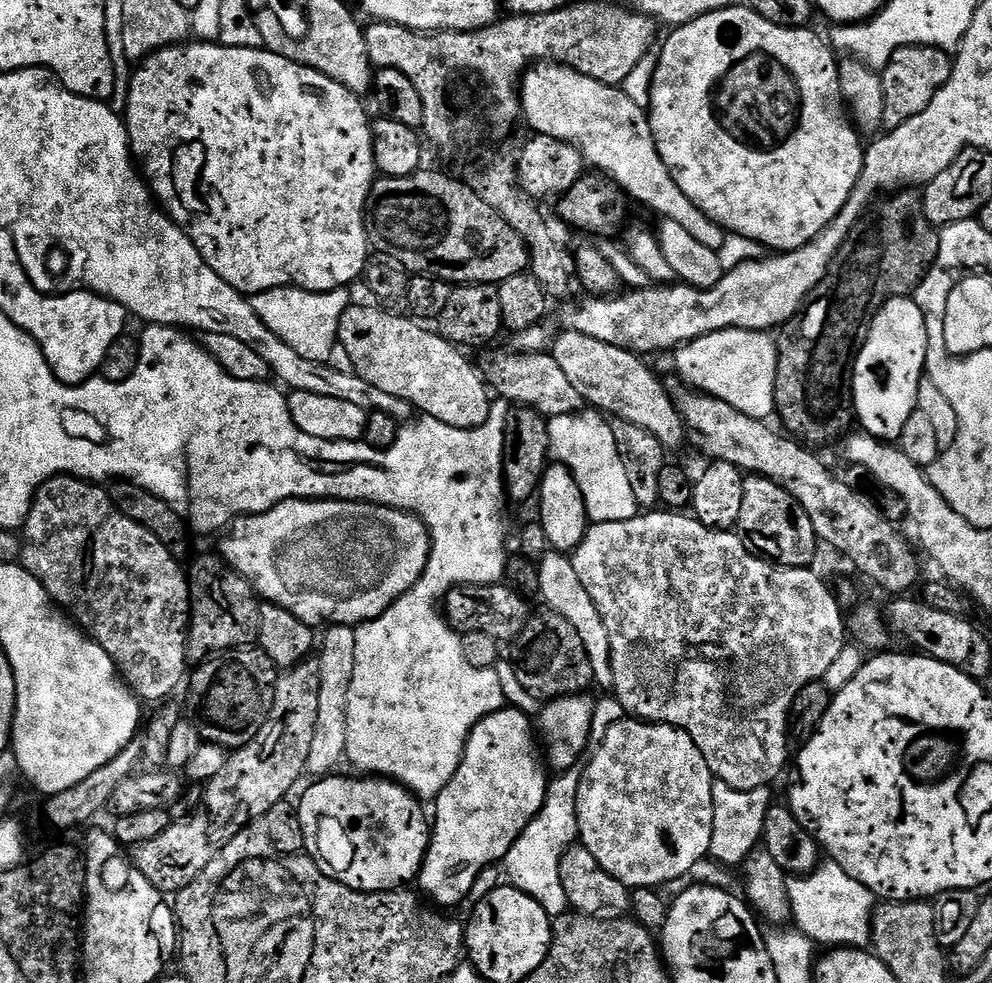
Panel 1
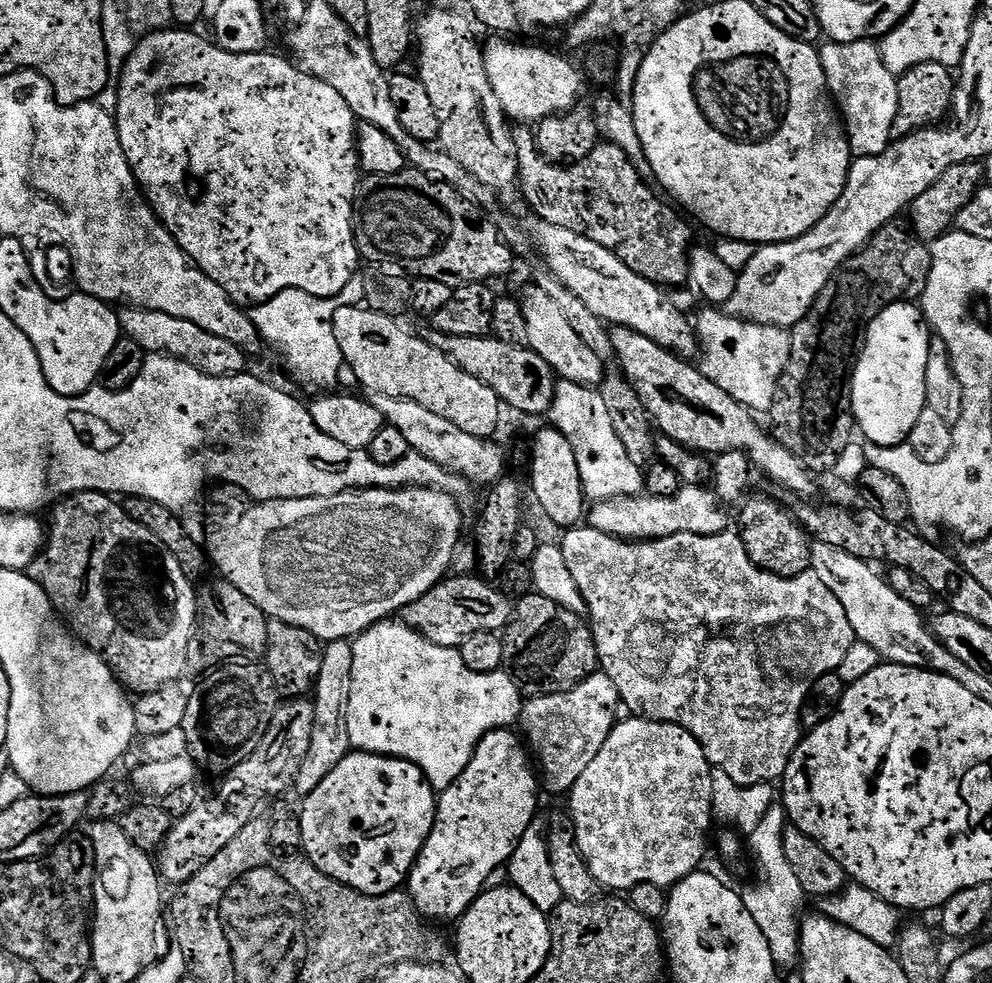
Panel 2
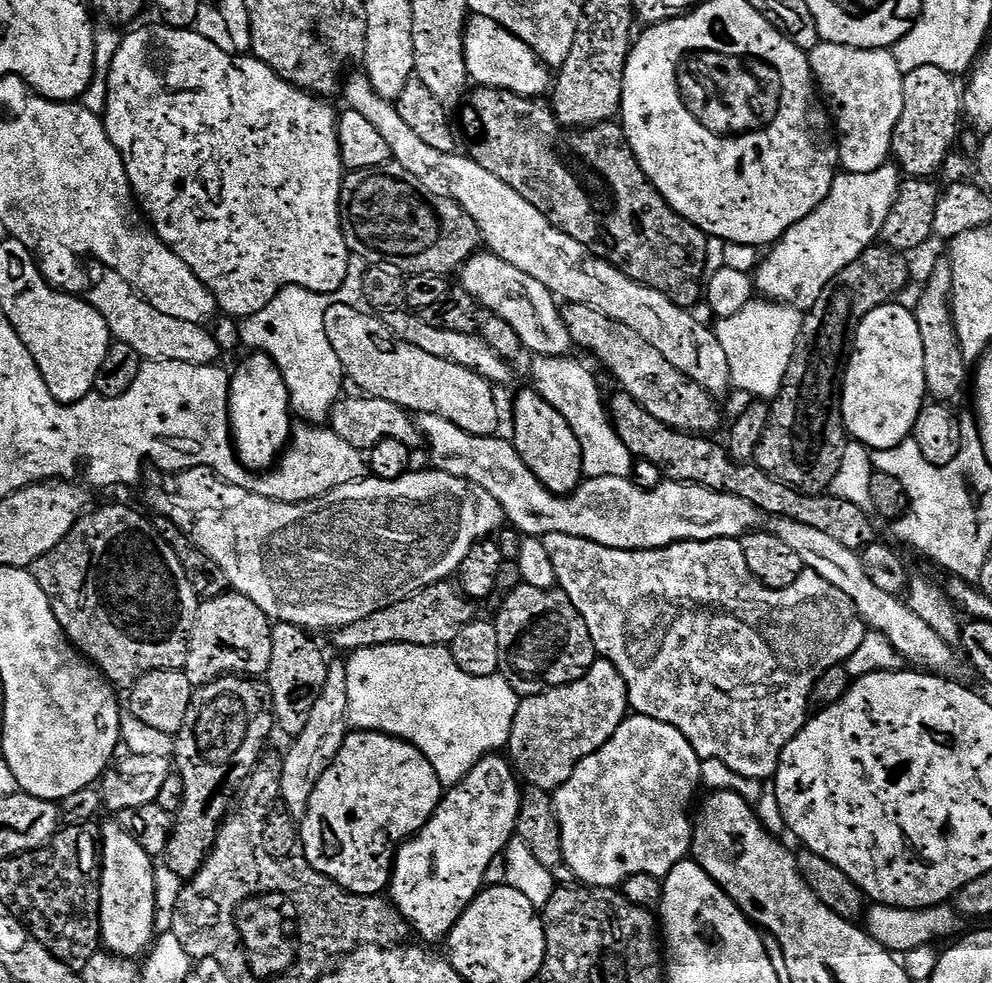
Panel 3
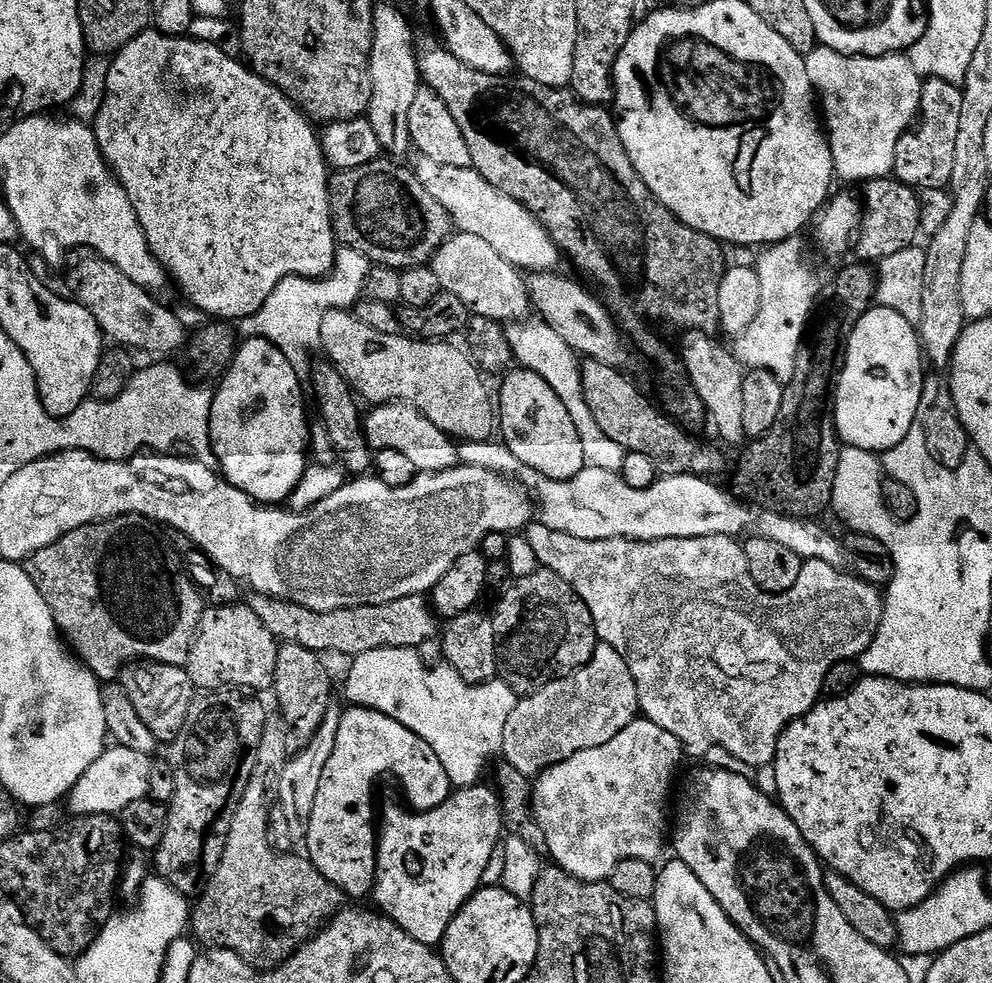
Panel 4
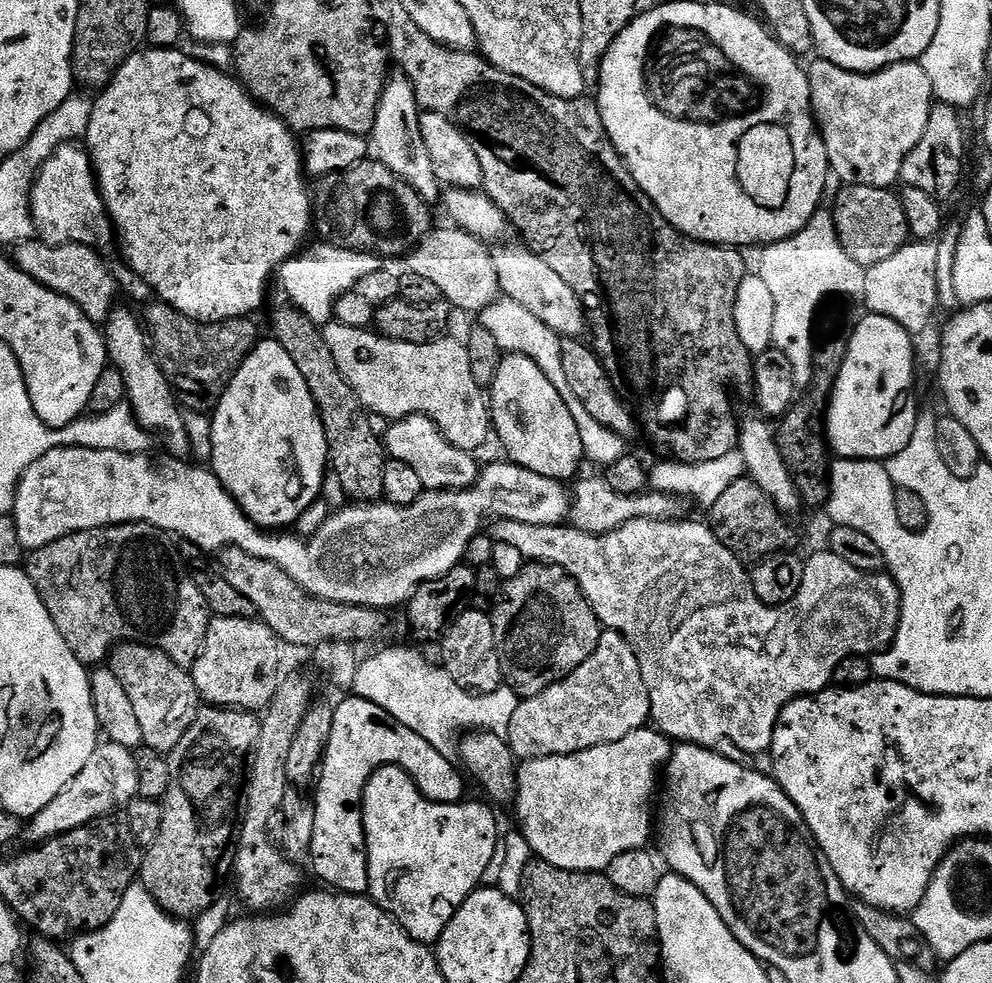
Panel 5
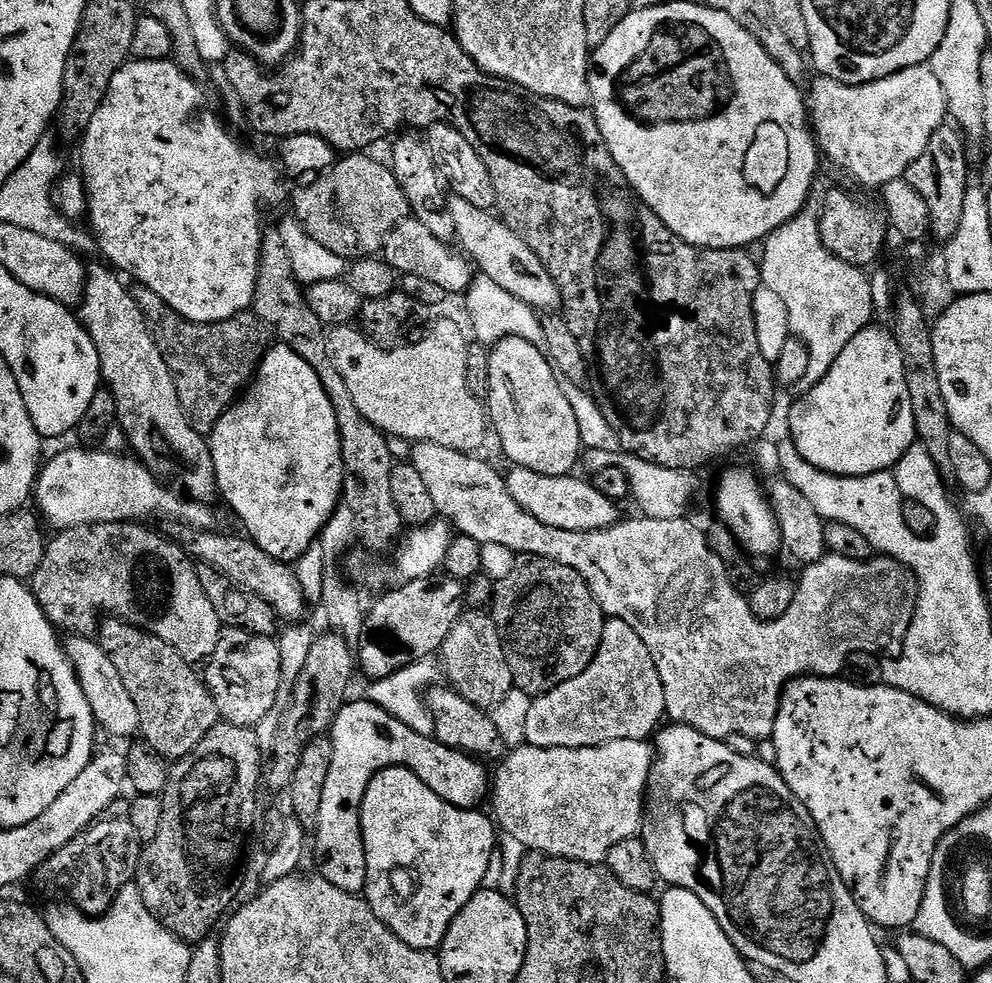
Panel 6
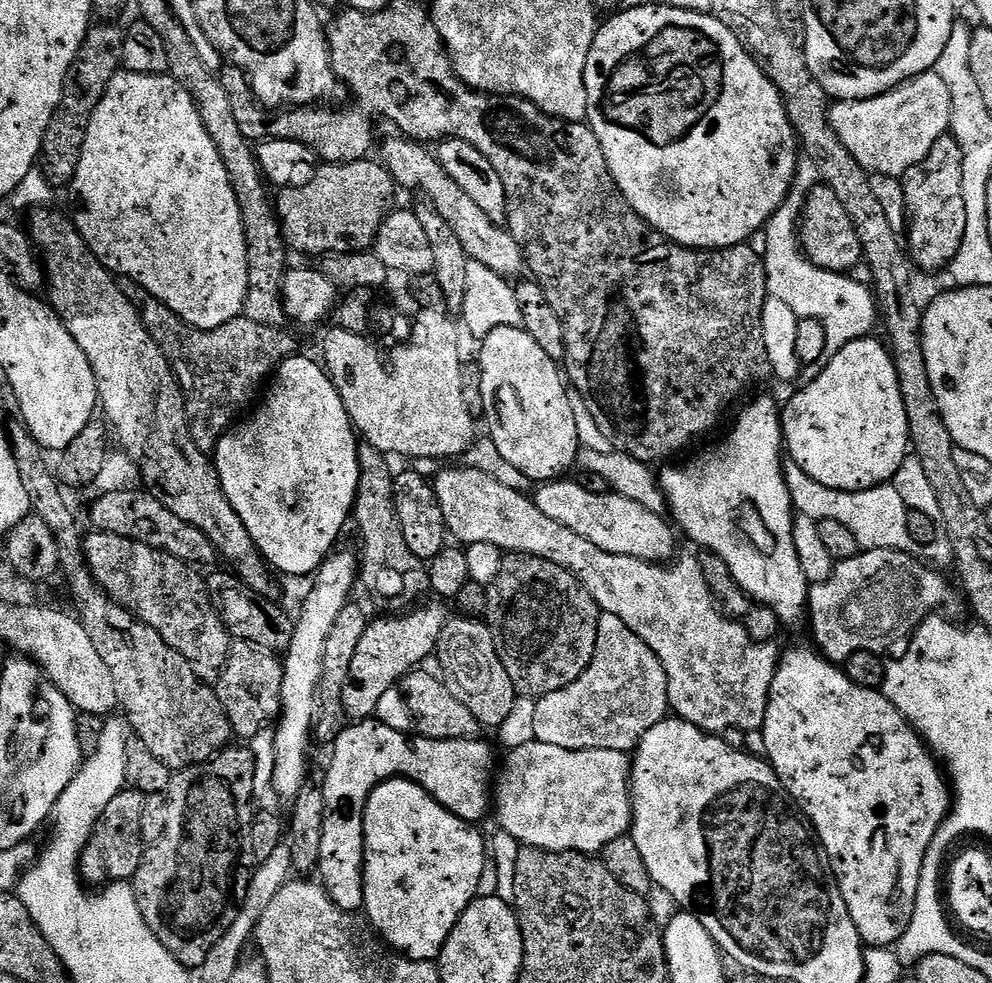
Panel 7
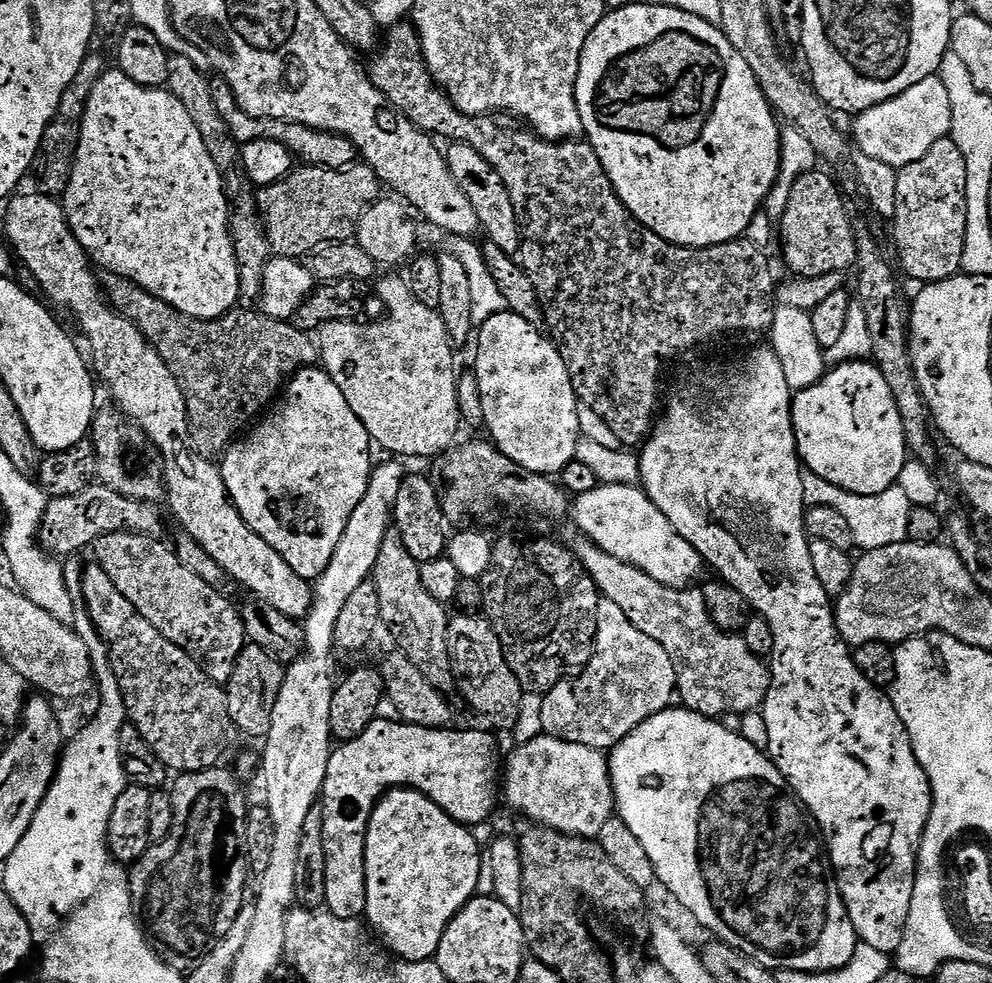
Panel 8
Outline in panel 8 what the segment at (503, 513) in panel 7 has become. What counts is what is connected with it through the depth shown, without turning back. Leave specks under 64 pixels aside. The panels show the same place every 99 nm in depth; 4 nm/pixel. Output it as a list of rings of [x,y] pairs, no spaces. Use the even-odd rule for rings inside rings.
[[[579,539],[570,544],[570,551],[588,571],[601,597],[614,602],[614,606],[618,606],[618,610],[622,610],[622,614],[626,614],[626,618],[630,618],[630,622],[634,622],[634,626],[642,630],[642,634],[654,638],[654,642],[658,642],[658,646],[662,646],[662,650],[670,654],[670,662],[674,662],[678,700],[683,707],[713,718],[728,718],[724,716],[740,718],[745,713],[757,711],[763,705],[768,693],[769,665],[761,657],[753,655],[746,646],[743,635],[729,634],[714,626],[704,601],[704,593],[699,587],[662,586],[662,582],[654,582],[650,574],[642,574],[642,570],[626,562],[618,562],[618,558],[606,554],[606,550],[598,547],[593,540]]]

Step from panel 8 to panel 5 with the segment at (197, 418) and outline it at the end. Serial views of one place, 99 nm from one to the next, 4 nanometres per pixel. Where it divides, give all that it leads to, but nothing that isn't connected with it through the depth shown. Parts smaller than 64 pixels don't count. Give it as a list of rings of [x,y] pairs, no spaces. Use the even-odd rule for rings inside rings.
[[[152,302],[145,308],[148,309],[142,313],[142,320],[146,325],[146,335],[154,359],[160,363],[164,375],[174,381],[177,389],[184,388],[185,394],[192,399],[188,404],[189,409],[187,408],[189,413],[211,413],[220,400],[220,395],[228,389],[238,366],[242,366],[242,362],[258,342],[255,319],[241,318],[203,324],[175,312],[163,302]]]

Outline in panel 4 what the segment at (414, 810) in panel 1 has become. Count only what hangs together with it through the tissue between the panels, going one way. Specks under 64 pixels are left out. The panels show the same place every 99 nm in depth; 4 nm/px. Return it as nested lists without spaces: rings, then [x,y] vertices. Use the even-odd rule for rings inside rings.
[[[349,707],[340,720],[338,742],[334,744],[334,754],[330,754],[330,762],[326,762],[326,770],[322,778],[322,786],[318,786],[318,798],[314,800],[314,814],[308,823],[307,859],[334,886],[344,891],[345,897],[373,895],[376,886],[376,850],[378,847],[378,808],[372,805],[376,796],[376,783],[383,776],[392,775],[400,780],[404,792],[408,795],[407,803],[415,811],[429,812],[452,797],[454,791],[450,782],[450,774],[446,774],[446,766],[438,759],[438,754],[414,734],[414,730],[406,730],[402,722],[394,722],[386,714],[369,708]]]

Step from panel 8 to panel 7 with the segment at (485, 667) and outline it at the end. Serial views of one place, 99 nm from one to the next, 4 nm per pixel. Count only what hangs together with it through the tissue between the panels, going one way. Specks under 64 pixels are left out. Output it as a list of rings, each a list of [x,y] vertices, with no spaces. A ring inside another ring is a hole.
[[[476,618],[449,619],[436,644],[434,660],[440,663],[438,672],[444,684],[450,686],[450,694],[459,698],[485,729],[499,730],[518,693],[506,666],[502,666],[502,658],[498,658],[487,623]]]

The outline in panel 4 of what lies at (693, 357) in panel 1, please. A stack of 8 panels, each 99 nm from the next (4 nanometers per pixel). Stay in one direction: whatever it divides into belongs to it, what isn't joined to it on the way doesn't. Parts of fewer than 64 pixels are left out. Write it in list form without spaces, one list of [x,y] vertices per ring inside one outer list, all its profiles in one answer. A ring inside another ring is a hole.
[[[800,238],[784,240],[781,244],[765,247],[757,255],[755,270],[762,282],[762,306],[750,330],[739,336],[734,347],[741,365],[774,374],[785,386],[794,378],[798,354],[809,327],[808,315],[812,307],[813,312],[817,307],[816,295],[820,292],[820,284],[811,266],[804,261],[802,241]]]

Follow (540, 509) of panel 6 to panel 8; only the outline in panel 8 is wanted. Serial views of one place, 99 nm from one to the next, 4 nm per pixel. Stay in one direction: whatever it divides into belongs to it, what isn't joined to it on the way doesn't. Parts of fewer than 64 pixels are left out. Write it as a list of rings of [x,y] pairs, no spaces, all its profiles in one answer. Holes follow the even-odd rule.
[[[600,484],[590,490],[590,494],[575,497],[574,516],[575,512],[576,524],[587,539],[606,550],[606,554],[618,558],[618,562],[626,562],[642,570],[642,574],[650,574],[650,578],[662,582],[662,586],[686,588],[695,585],[696,579],[706,572],[698,550],[670,526],[666,514],[662,514],[644,489],[637,485]]]

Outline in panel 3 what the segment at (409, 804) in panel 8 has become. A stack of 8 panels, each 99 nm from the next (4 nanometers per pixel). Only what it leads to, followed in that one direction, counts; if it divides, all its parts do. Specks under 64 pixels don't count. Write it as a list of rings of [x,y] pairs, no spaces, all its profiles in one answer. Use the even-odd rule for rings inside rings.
[[[500,754],[485,756],[474,766],[474,770],[470,770],[470,774],[466,774],[466,778],[445,791],[443,800],[423,830],[396,849],[390,899],[415,935],[417,932],[424,940],[447,941],[460,914],[471,906],[473,898],[479,896],[485,887],[486,868],[516,836],[521,797],[522,784],[511,763]]]

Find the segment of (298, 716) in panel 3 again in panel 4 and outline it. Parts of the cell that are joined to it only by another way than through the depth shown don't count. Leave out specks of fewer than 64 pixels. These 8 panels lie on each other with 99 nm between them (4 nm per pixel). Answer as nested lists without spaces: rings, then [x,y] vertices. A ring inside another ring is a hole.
[[[280,644],[274,693],[280,703],[279,715],[288,730],[288,747],[292,750],[301,750],[311,743],[333,707],[332,676],[320,660],[323,660],[321,653],[306,650],[306,646]]]

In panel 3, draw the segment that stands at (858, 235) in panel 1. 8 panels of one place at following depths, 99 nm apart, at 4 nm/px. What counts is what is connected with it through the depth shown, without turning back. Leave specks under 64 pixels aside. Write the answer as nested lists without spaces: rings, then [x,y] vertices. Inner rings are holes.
[[[887,246],[867,248],[858,259],[850,262],[850,266],[846,266],[846,270],[842,270],[842,274],[838,274],[828,283],[826,290],[822,290],[822,298],[818,298],[818,302],[814,302],[814,306],[807,309],[784,385],[771,401],[768,425],[754,457],[754,463],[774,479],[781,480],[783,484],[794,484],[800,491],[811,496],[827,493],[831,489],[850,441],[844,427],[844,411],[840,398],[852,348],[856,344],[858,326],[860,320],[870,314],[870,310],[895,301],[899,293],[909,285],[908,264],[904,260],[907,259],[901,253],[893,252]]]

